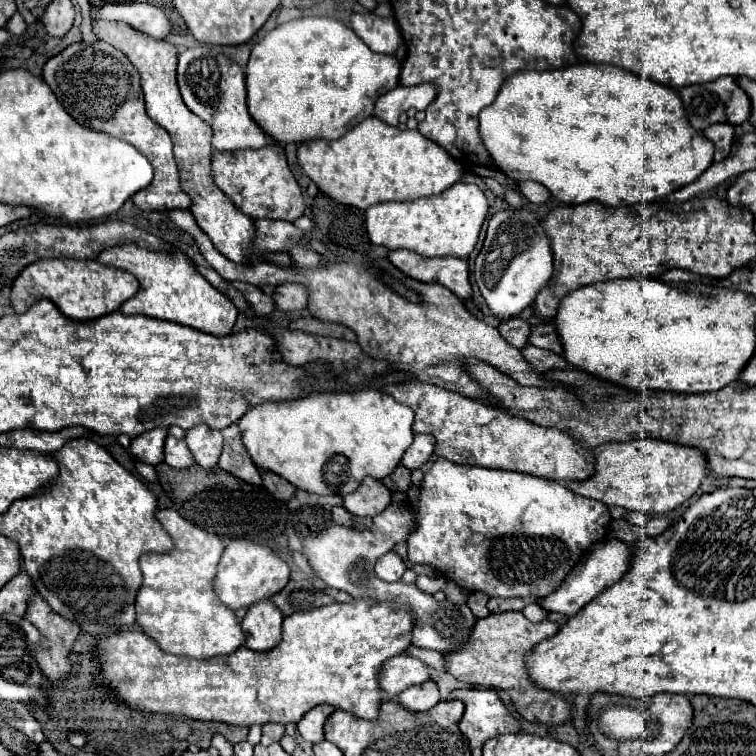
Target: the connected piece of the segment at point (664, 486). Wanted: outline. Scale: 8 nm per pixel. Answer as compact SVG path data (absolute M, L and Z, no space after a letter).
M632 439L632 441L612 441L612 443L604 443L598 447L592 447L590 453L596 459L596 473L586 479L586 481L570 481L568 489L572 489L574 493L582 495L582 497L590 497L590 499L598 499L604 505L620 505L628 511L642 511L648 515L664 515L672 509L676 509L678 505L682 505L686 499L690 499L704 475L708 473L708 467L704 465L704 457L700 457L700 453L696 453L696 449L686 449L684 445L676 445L676 443L668 443L668 441L660 441L660 439Z

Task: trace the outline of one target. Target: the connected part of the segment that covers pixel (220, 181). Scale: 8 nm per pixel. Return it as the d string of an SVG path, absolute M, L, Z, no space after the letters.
M268 143L260 149L250 151L212 151L212 177L214 183L234 201L234 205L252 219L284 219L294 221L304 213L302 191L292 177L284 147L278 143Z

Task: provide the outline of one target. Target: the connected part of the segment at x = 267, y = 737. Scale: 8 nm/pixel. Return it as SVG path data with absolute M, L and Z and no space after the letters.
M266 723L262 725L262 745L272 745L276 741L280 741L280 737L284 735L284 725L280 723Z

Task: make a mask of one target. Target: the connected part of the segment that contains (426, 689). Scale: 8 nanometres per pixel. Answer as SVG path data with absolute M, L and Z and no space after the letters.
M430 679L416 687L408 687L398 695L398 699L410 711L428 711L436 703L440 703L440 693L438 693L438 685Z

